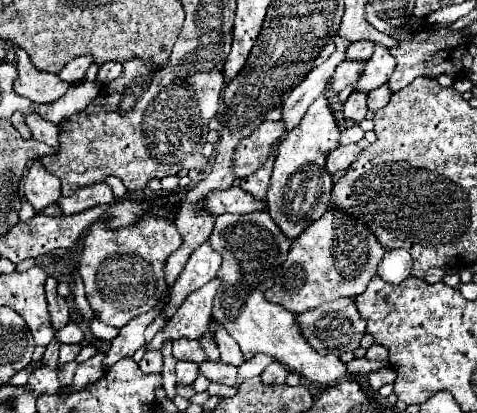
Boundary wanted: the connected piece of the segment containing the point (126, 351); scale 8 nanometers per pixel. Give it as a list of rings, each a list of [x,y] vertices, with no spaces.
[[[157,305],[157,307],[153,307],[149,313],[143,313],[143,315],[135,317],[135,319],[131,319],[131,321],[119,331],[119,335],[111,341],[111,347],[109,347],[109,351],[105,353],[107,357],[105,357],[103,365],[109,369],[109,367],[111,367],[113,363],[117,363],[119,359],[123,359],[123,357],[133,357],[133,353],[135,353],[141,345],[145,345],[143,333],[145,333],[147,325],[153,323],[153,319],[155,319],[159,313],[161,313],[161,307]]]

